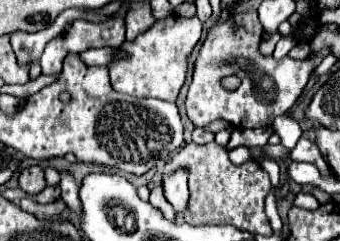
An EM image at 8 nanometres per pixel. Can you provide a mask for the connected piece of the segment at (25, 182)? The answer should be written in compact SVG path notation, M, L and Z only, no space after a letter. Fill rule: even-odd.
M29 167L21 173L19 177L19 187L27 193L27 195L37 195L41 193L47 183L45 183L45 175L43 175L43 169L41 167Z

